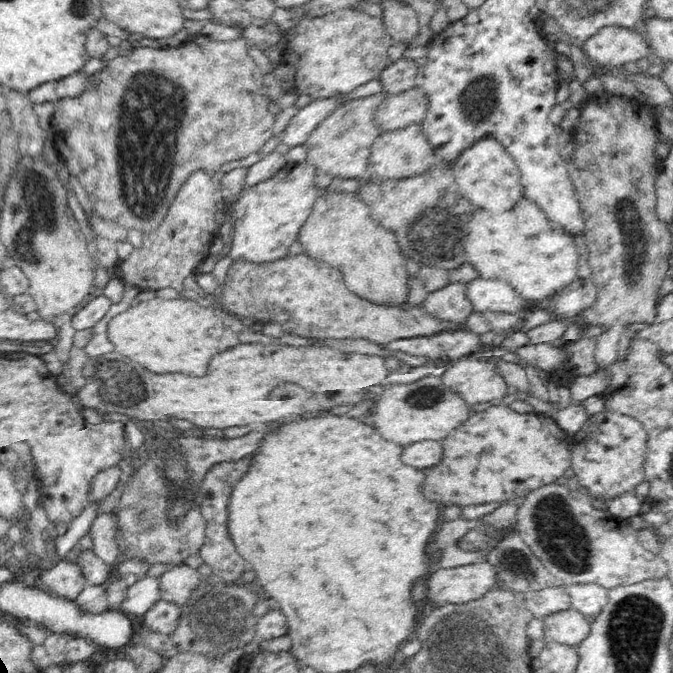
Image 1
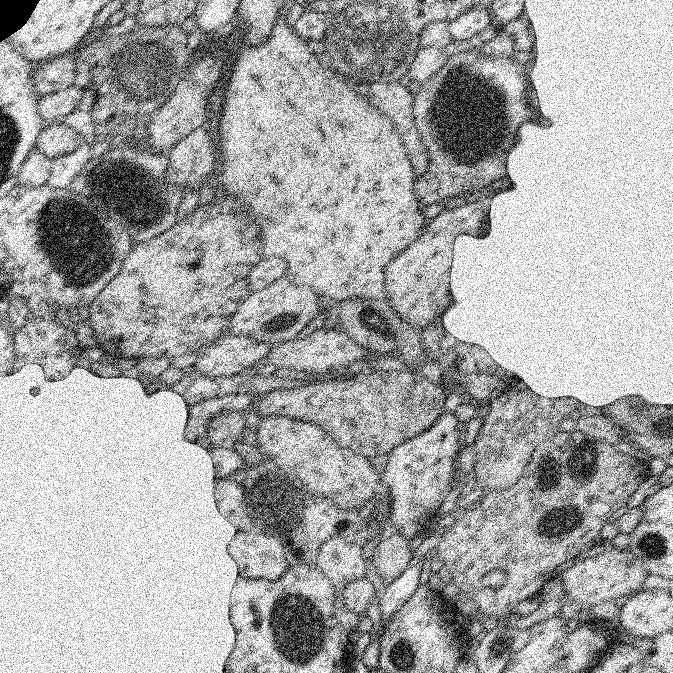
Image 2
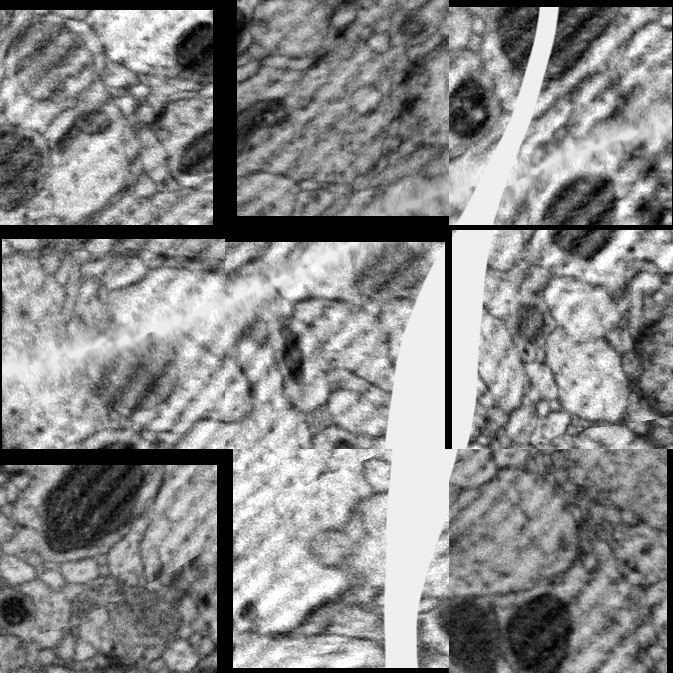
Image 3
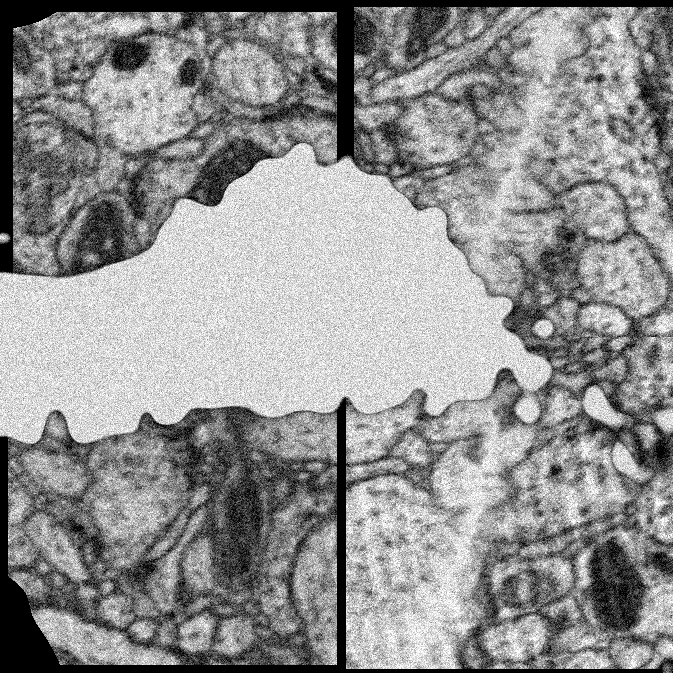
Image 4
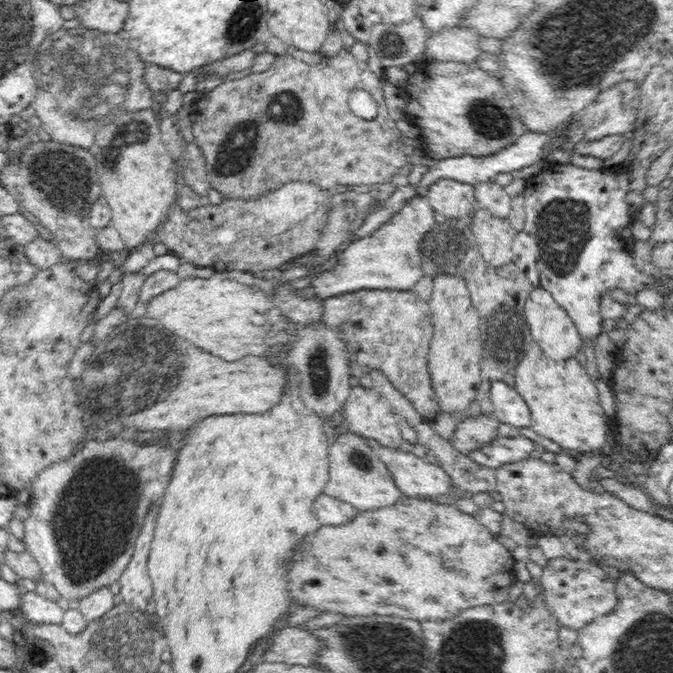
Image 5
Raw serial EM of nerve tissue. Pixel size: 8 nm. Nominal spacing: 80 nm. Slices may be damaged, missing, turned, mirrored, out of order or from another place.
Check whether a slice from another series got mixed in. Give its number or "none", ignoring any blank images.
none

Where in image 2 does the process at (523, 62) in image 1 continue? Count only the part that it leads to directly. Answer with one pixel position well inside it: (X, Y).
(292, 641)

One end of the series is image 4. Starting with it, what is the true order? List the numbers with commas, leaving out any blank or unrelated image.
4, 1, 2, 5, 3

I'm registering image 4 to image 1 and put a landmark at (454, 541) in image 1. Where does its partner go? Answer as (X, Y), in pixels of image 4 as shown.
(499, 594)

